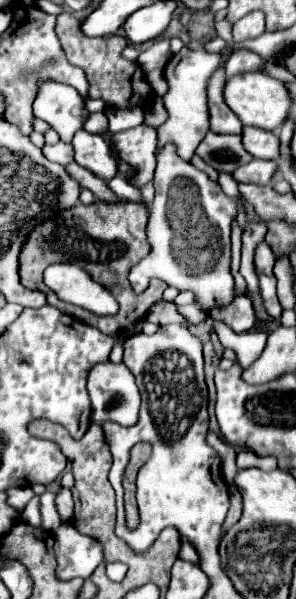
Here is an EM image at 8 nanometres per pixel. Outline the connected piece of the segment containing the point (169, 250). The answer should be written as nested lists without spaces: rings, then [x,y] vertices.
[[[165,144],[157,152],[157,168],[155,168],[153,186],[155,186],[155,200],[151,204],[151,218],[147,224],[147,238],[151,244],[151,252],[137,266],[133,266],[129,280],[131,280],[135,292],[145,290],[151,278],[161,278],[177,290],[195,292],[197,304],[185,306],[183,310],[179,308],[179,312],[181,312],[181,316],[185,316],[187,324],[199,324],[201,320],[207,318],[205,312],[209,312],[213,308],[223,308],[229,302],[233,302],[233,298],[235,298],[235,292],[233,292],[235,282],[229,272],[229,264],[231,264],[231,222],[237,218],[239,208],[243,208],[245,214],[249,216],[249,220],[253,220],[253,222],[263,222],[263,220],[257,218],[255,208],[243,196],[237,196],[237,198],[227,196],[221,190],[221,186],[215,180],[211,180],[205,172],[197,170],[191,162],[181,160],[177,156],[177,148],[173,148],[173,144]]]

